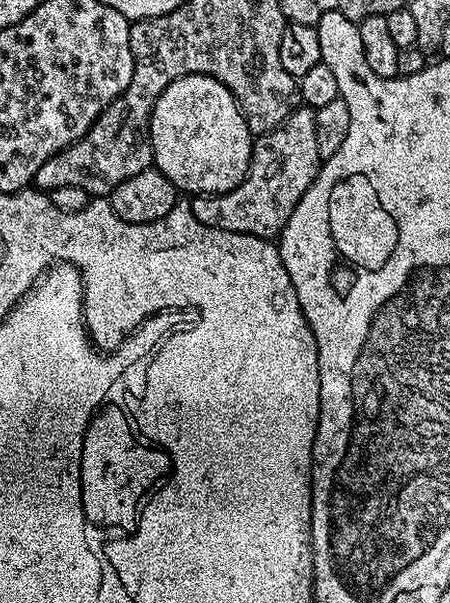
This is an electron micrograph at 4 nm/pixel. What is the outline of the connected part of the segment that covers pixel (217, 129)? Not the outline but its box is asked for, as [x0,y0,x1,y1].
[151,75,253,196]

